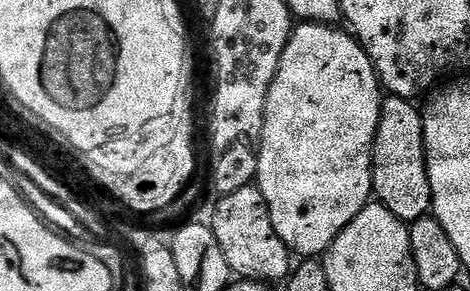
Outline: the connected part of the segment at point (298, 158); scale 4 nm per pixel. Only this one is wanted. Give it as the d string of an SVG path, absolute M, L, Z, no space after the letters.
M298 23L283 50L283 58L279 62L275 82L271 82L271 90L267 94L265 103L265 121L261 135L261 149L257 155L259 166L255 184L260 188L263 198L267 202L267 210L271 214L271 226L275 226L275 234L279 234L279 238L283 238L290 253L297 255L298 252L298 257L301 258L317 258L328 252L338 234L364 210L365 205L370 203L373 196L373 143L377 137L377 127L381 117L383 89L371 58L361 46L361 41L348 31L340 32L339 29L340 27L331 24Z

